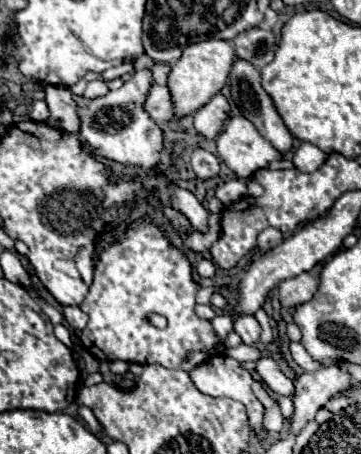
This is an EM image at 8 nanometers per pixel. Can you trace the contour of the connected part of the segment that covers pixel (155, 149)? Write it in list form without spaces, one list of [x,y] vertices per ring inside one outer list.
[[[149,68],[137,70],[131,80],[127,80],[119,90],[113,90],[105,96],[87,100],[83,96],[73,96],[79,104],[81,128],[79,138],[85,146],[85,152],[95,152],[103,158],[133,164],[147,170],[157,170],[159,152],[163,148],[163,132],[155,120],[145,110],[145,98],[153,84],[153,74]]]

